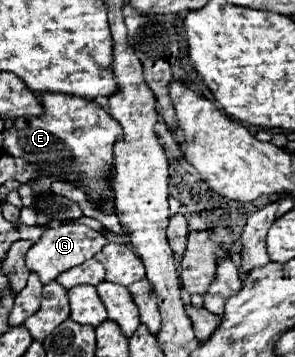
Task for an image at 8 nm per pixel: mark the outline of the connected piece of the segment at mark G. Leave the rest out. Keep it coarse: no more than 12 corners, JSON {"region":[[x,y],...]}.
{"region":[[79,222],[51,224],[27,252],[43,284],[107,244]]}

